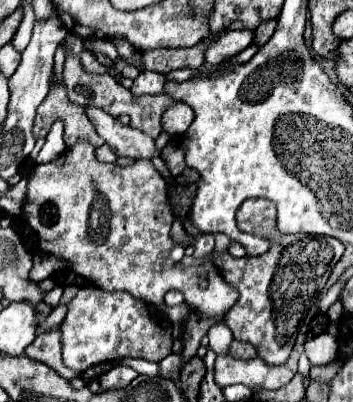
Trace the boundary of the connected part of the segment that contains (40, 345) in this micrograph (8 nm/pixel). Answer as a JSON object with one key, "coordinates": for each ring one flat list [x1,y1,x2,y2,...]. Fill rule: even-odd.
{"coordinates":[[55,326,51,330,41,330,37,338,25,348,25,354,33,360,47,364,65,380,73,380,79,376,79,372,67,368,61,360,61,326]]}

